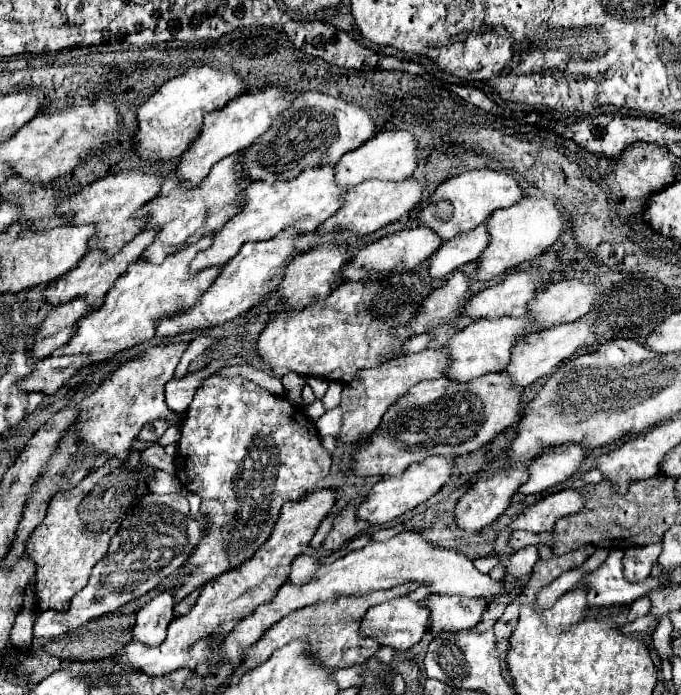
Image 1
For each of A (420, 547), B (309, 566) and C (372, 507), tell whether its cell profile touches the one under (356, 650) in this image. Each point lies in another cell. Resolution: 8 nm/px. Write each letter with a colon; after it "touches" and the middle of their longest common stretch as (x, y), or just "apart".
A: touches (322, 602)
B: apart
C: apart

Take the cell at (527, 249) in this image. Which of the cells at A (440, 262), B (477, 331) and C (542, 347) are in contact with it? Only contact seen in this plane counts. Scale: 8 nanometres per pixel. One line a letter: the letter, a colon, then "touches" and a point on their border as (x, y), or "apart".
A: touches (488, 241)
B: apart
C: apart

